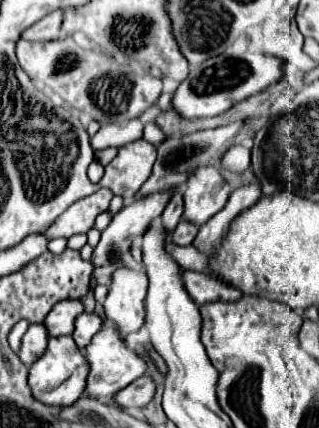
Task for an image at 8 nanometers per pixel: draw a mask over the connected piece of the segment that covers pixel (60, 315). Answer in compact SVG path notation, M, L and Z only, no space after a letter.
M65 299L55 305L55 309L45 319L45 325L49 329L51 337L59 335L71 335L75 327L75 319L85 311L85 305L81 299Z

